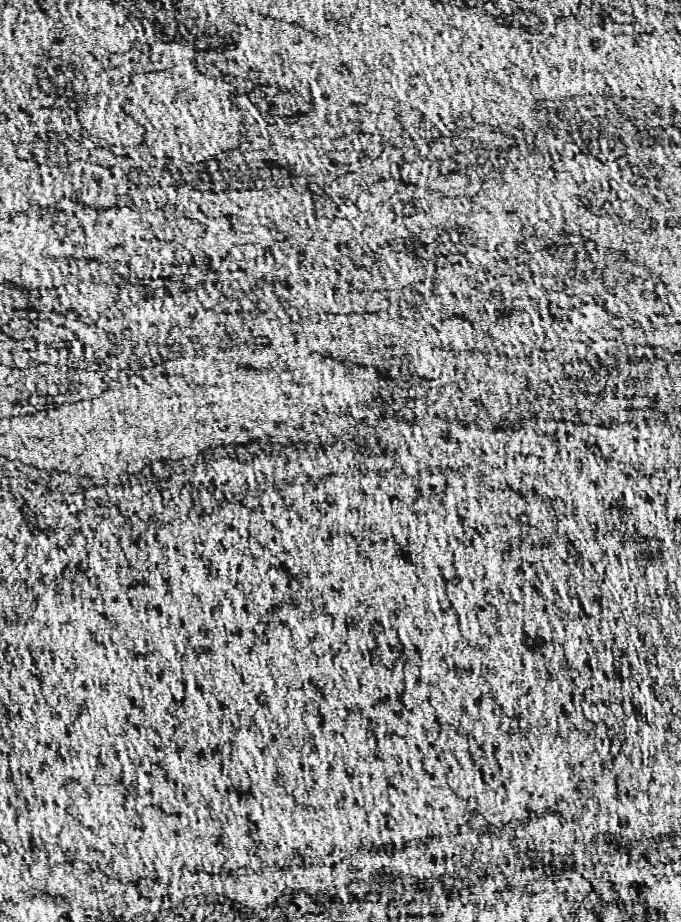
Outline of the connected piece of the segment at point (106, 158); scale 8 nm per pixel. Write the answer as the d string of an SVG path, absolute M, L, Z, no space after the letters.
M94 147L88 155L90 155L90 163L96 163L100 167L112 167L116 159L108 149L100 149L100 147Z

